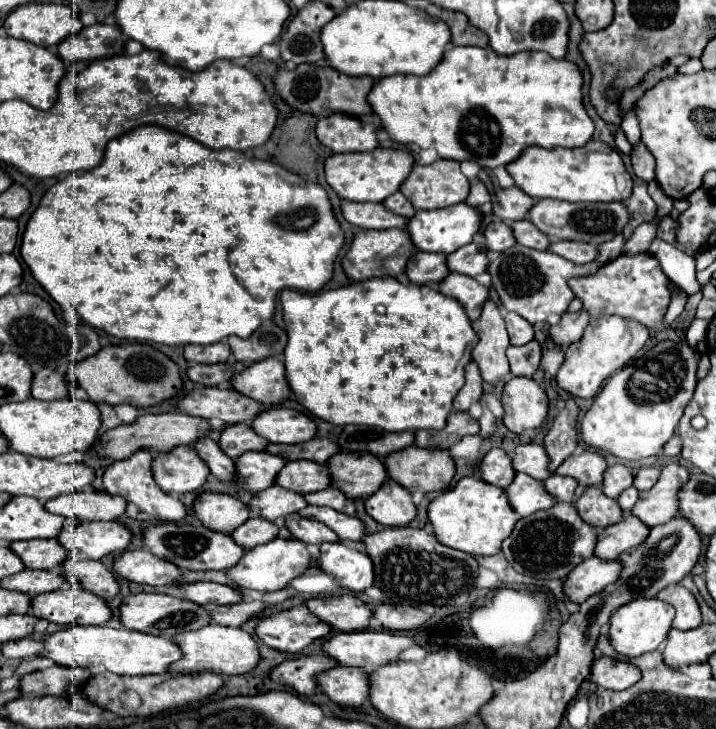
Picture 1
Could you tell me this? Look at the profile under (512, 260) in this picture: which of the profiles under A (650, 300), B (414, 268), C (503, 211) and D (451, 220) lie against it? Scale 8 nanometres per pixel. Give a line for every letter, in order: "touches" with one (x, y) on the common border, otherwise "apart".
A: touches (579, 276)
B: apart
C: apart
D: apart

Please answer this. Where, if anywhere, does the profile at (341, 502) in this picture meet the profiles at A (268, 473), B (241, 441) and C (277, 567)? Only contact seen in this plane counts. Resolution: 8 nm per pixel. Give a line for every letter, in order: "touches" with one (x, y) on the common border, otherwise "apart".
A: apart
B: apart
C: apart

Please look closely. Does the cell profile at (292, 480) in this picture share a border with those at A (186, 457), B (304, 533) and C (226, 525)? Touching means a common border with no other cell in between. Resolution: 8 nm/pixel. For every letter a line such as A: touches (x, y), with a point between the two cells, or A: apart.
A: apart
B: apart
C: apart

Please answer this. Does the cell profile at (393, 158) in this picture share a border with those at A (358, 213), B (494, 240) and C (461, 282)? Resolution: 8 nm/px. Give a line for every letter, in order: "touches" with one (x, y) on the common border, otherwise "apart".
A: touches (361, 201)
B: apart
C: apart

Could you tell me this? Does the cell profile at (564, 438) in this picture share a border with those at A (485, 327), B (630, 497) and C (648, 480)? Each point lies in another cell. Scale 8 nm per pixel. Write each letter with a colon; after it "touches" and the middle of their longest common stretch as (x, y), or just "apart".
A: apart
B: apart
C: apart

